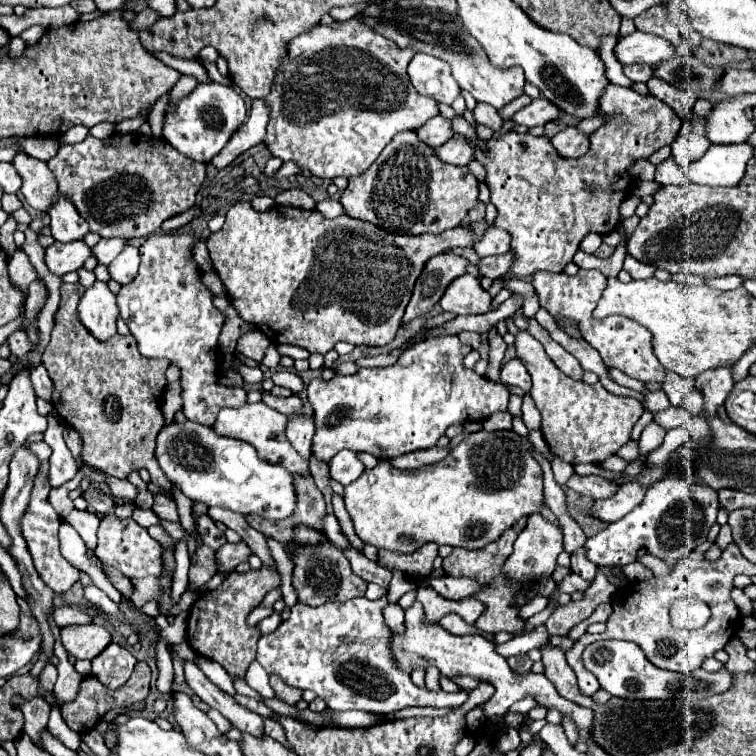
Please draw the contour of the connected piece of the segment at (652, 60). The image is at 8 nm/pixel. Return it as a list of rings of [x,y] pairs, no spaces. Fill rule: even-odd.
[[[634,31],[632,35],[620,37],[616,45],[616,57],[622,65],[632,63],[648,63],[658,65],[660,61],[672,59],[676,55],[676,47],[662,37]]]

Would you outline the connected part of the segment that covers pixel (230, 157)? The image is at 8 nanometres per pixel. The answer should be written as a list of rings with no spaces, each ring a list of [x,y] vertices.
[[[252,99],[252,111],[248,121],[234,133],[234,137],[228,141],[228,145],[212,159],[212,163],[222,169],[226,165],[230,165],[240,153],[248,151],[250,147],[258,145],[264,141],[264,133],[270,121],[270,109],[268,109],[268,101],[264,99]]]

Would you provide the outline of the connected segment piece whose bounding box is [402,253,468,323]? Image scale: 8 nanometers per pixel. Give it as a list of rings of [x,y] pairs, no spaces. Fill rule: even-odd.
[[[442,253],[432,257],[424,269],[420,279],[416,281],[412,299],[406,307],[404,313],[404,323],[428,313],[444,295],[448,283],[452,279],[456,279],[458,275],[464,275],[468,267],[468,259],[464,259],[462,255],[452,255],[452,253]]]

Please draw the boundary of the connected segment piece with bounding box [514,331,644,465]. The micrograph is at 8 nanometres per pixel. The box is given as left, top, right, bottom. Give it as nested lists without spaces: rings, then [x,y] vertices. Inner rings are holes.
[[[528,331],[516,335],[516,355],[528,367],[532,377],[530,395],[542,415],[542,433],[550,445],[550,451],[570,465],[592,463],[602,465],[612,457],[632,433],[632,427],[644,413],[640,401],[632,397],[618,397],[602,387],[602,383],[586,385],[562,373],[554,361],[546,355],[544,345],[536,341]]]

